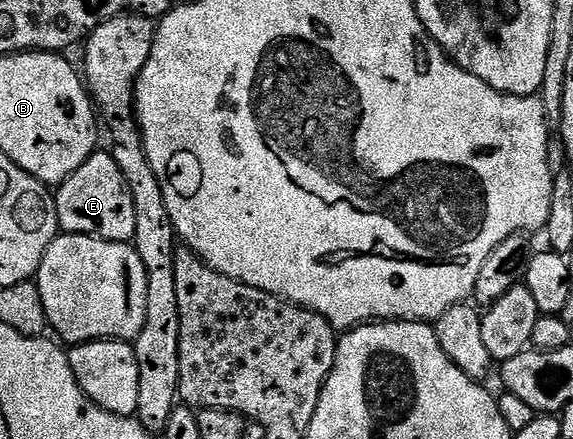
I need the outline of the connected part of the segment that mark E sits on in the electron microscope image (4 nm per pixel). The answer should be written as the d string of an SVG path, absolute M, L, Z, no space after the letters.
M97 151L69 179L65 179L54 190L55 210L59 228L63 233L83 233L87 237L99 237L103 241L135 240L137 215L133 211L133 195L121 167L111 157L110 152Z

